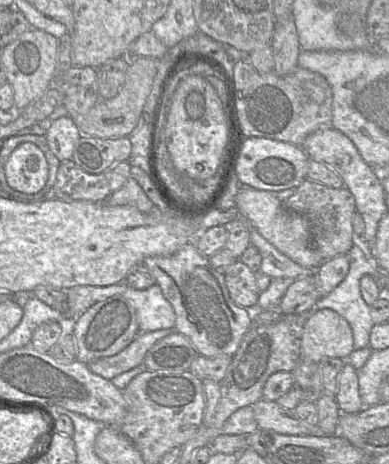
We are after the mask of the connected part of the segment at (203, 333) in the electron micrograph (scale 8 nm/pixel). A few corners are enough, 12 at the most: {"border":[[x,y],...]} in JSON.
{"border":[[195,238],[147,257],[198,355],[233,356],[253,323]]}

